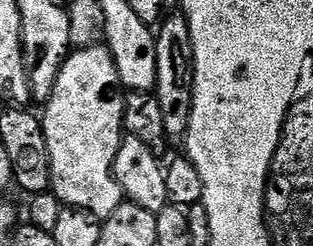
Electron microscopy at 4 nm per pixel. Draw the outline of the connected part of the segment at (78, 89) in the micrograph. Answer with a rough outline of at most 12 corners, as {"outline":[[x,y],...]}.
{"outline":[[108,45],[65,59],[43,106],[51,193],[102,220],[125,95]]}

